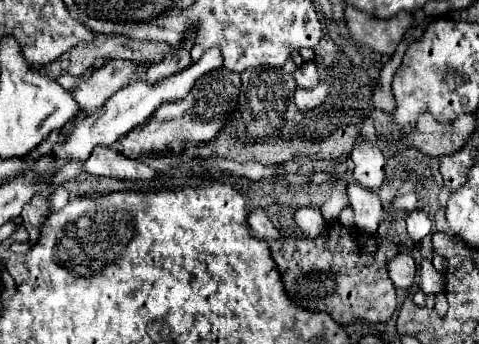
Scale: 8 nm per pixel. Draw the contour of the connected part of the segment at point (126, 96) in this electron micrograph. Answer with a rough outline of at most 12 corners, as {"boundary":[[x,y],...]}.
{"boundary":[[218,48],[158,84],[118,90],[54,144],[60,162],[86,160],[142,126],[196,78],[222,66]]}

